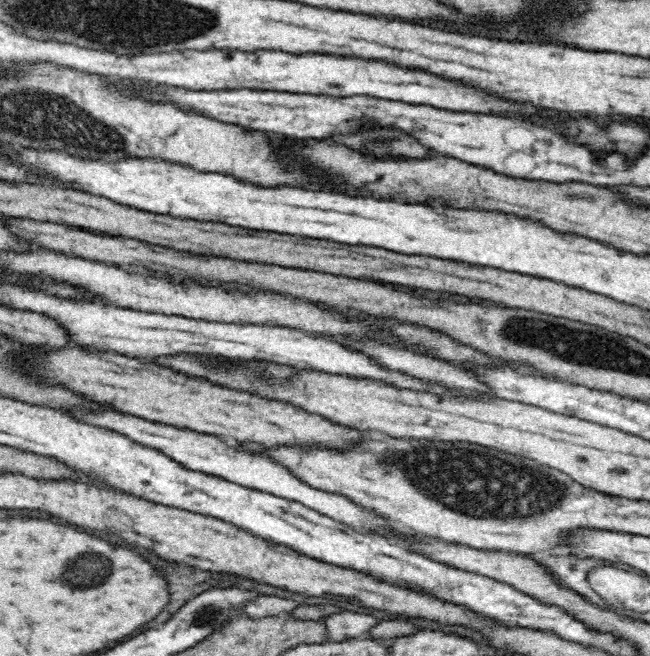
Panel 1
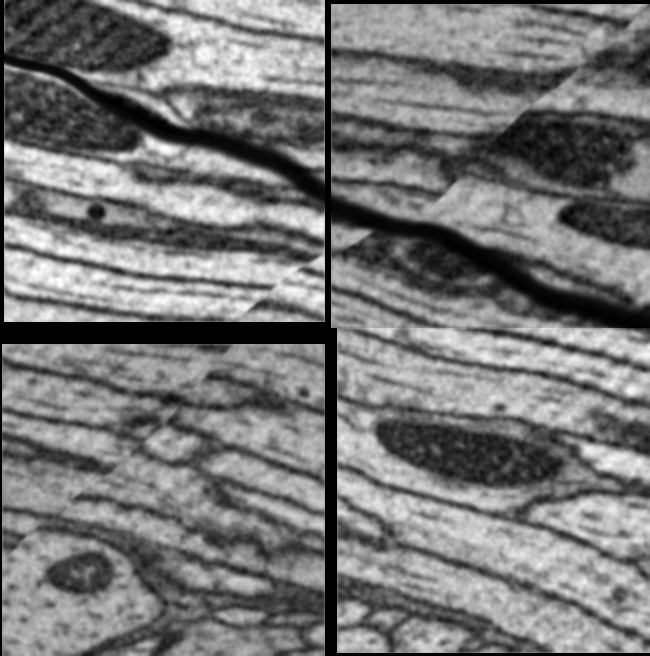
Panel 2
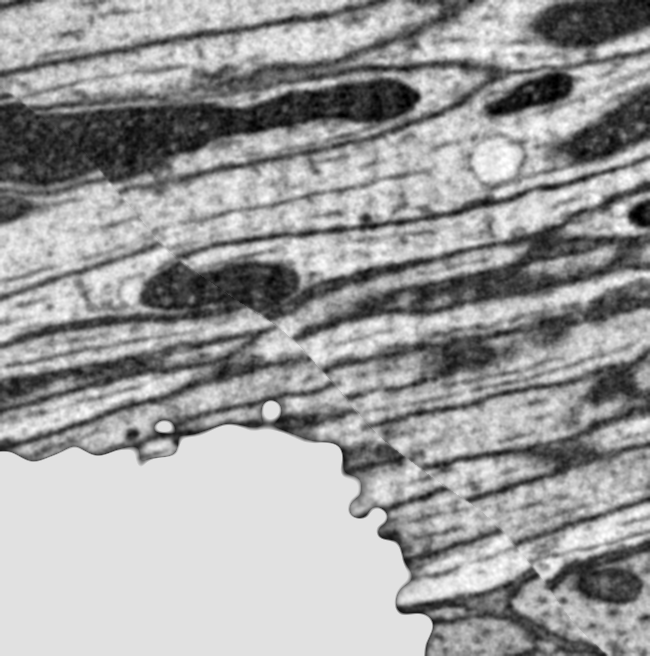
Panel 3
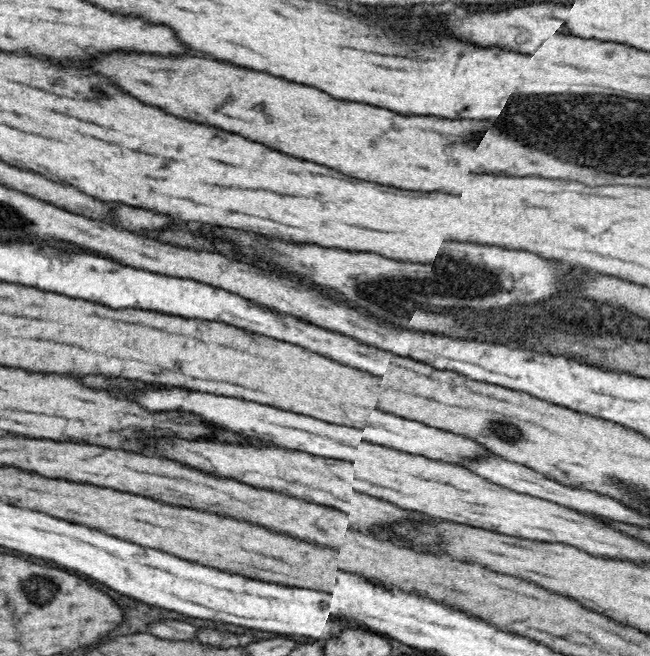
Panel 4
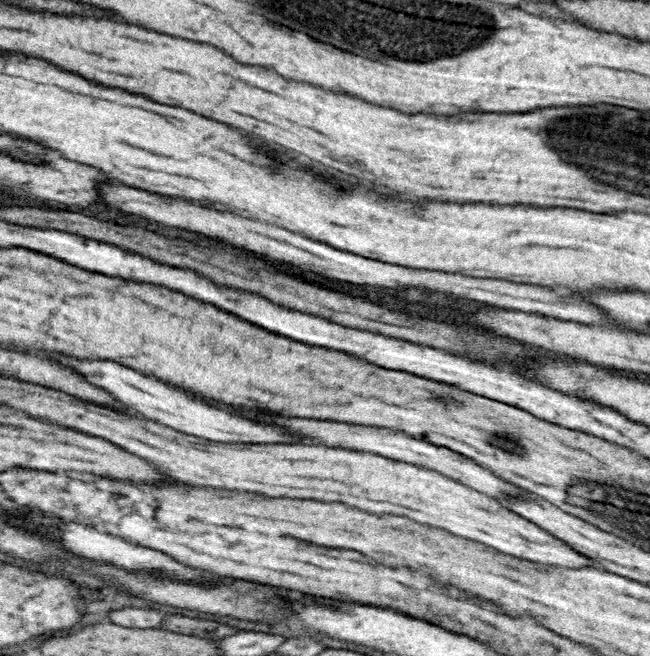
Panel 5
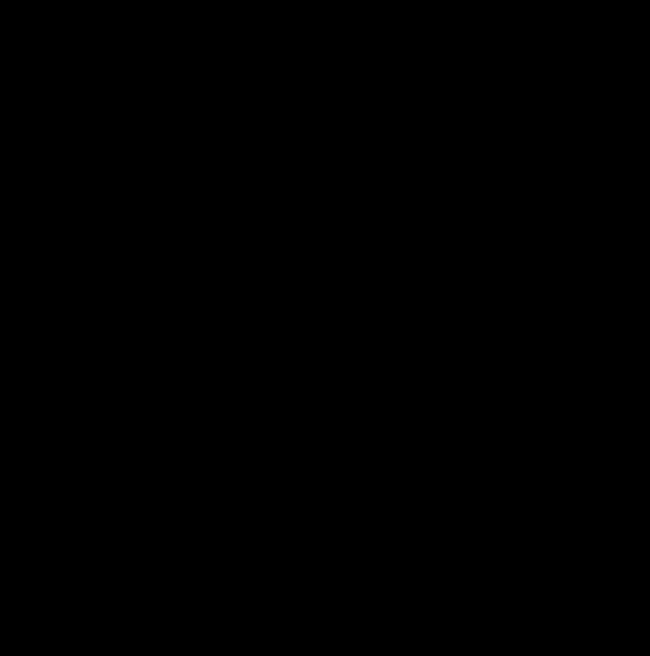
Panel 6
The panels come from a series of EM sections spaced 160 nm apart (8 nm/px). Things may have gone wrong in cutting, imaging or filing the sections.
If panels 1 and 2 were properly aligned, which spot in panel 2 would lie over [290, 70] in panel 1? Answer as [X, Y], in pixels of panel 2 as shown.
[271, 99]

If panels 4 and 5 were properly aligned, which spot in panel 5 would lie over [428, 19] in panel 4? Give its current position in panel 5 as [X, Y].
[428, 3]

